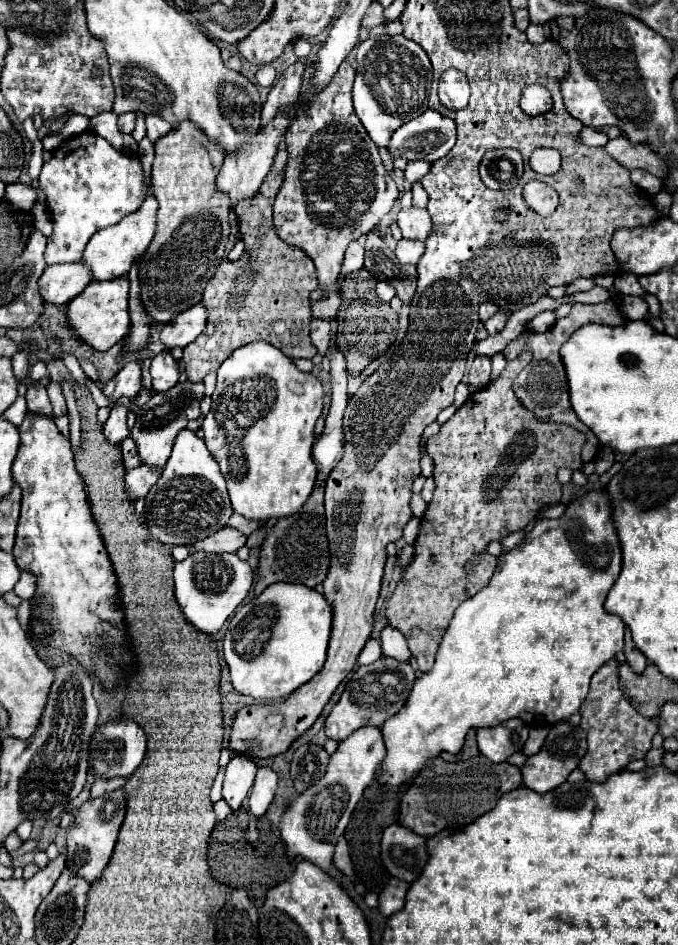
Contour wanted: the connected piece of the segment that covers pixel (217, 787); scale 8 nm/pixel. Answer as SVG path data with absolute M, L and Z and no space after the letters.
M220 768L218 774L213 782L213 786L210 793L210 798L213 803L222 799L222 785L224 781L225 769Z

